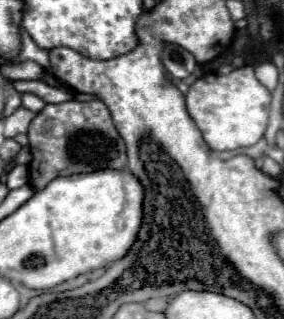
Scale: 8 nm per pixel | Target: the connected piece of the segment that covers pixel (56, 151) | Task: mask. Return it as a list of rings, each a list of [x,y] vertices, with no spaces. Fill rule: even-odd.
[[[65,101],[47,105],[29,125],[29,147],[33,161],[29,163],[29,177],[33,189],[43,189],[61,175],[87,173],[103,167],[123,169],[127,163],[125,143],[117,133],[109,109],[101,101]]]

